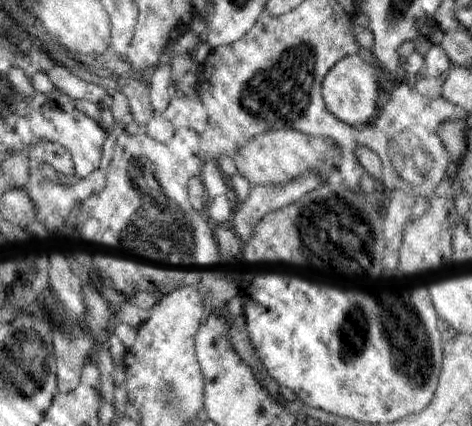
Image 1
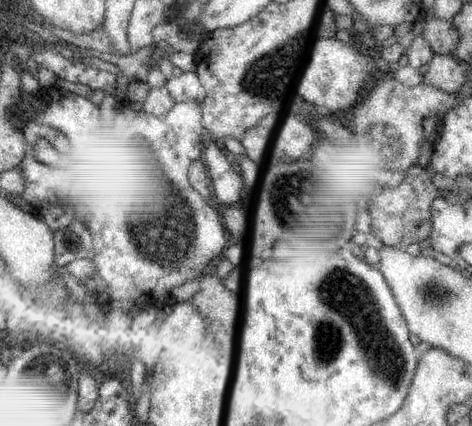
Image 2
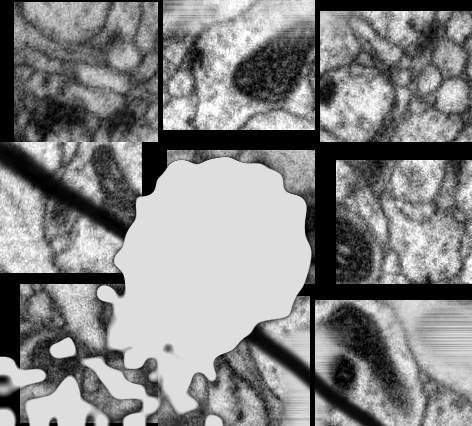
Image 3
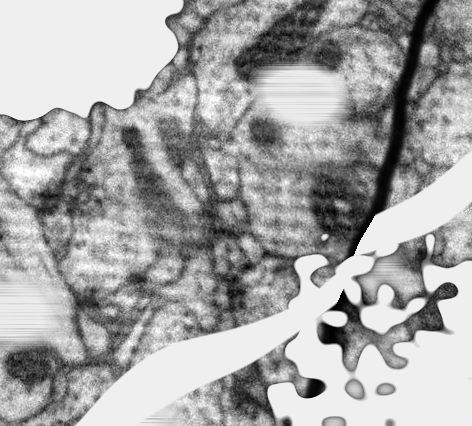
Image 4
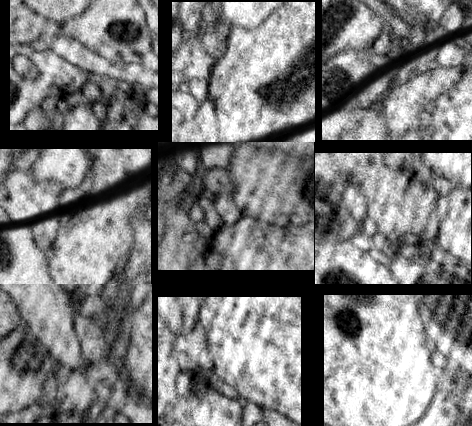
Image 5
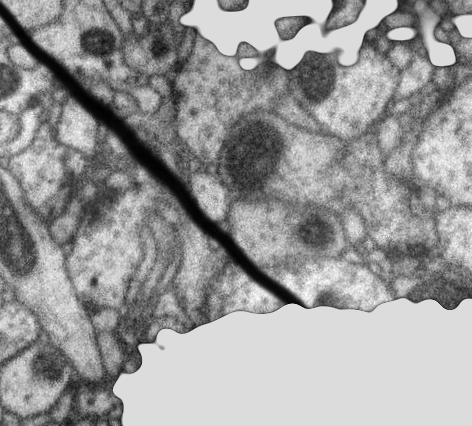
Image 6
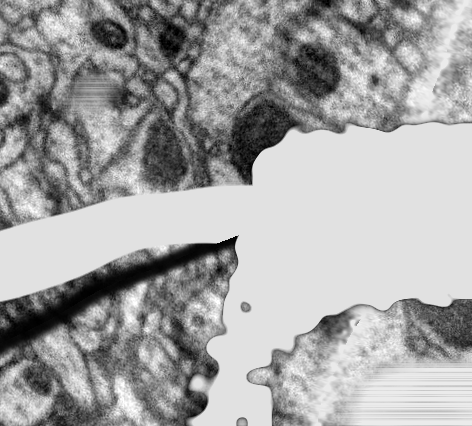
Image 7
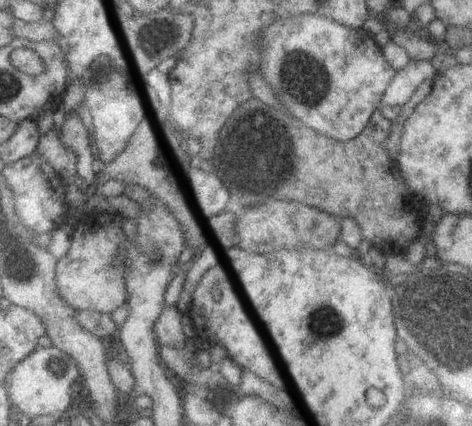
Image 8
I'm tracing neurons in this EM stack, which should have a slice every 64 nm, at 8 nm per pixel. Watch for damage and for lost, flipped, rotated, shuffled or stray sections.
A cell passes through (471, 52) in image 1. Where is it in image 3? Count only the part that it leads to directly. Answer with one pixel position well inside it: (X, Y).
(450, 59)

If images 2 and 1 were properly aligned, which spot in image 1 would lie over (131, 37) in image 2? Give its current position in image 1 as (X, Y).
(130, 54)

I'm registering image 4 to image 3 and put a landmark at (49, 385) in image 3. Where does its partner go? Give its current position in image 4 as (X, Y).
(20, 389)

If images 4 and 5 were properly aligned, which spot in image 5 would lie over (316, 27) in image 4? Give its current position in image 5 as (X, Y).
(329, 55)

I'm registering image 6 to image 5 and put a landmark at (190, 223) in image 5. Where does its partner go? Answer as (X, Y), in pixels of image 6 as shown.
(213, 251)

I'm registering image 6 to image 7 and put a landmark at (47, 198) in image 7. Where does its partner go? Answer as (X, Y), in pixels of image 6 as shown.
(58, 185)

